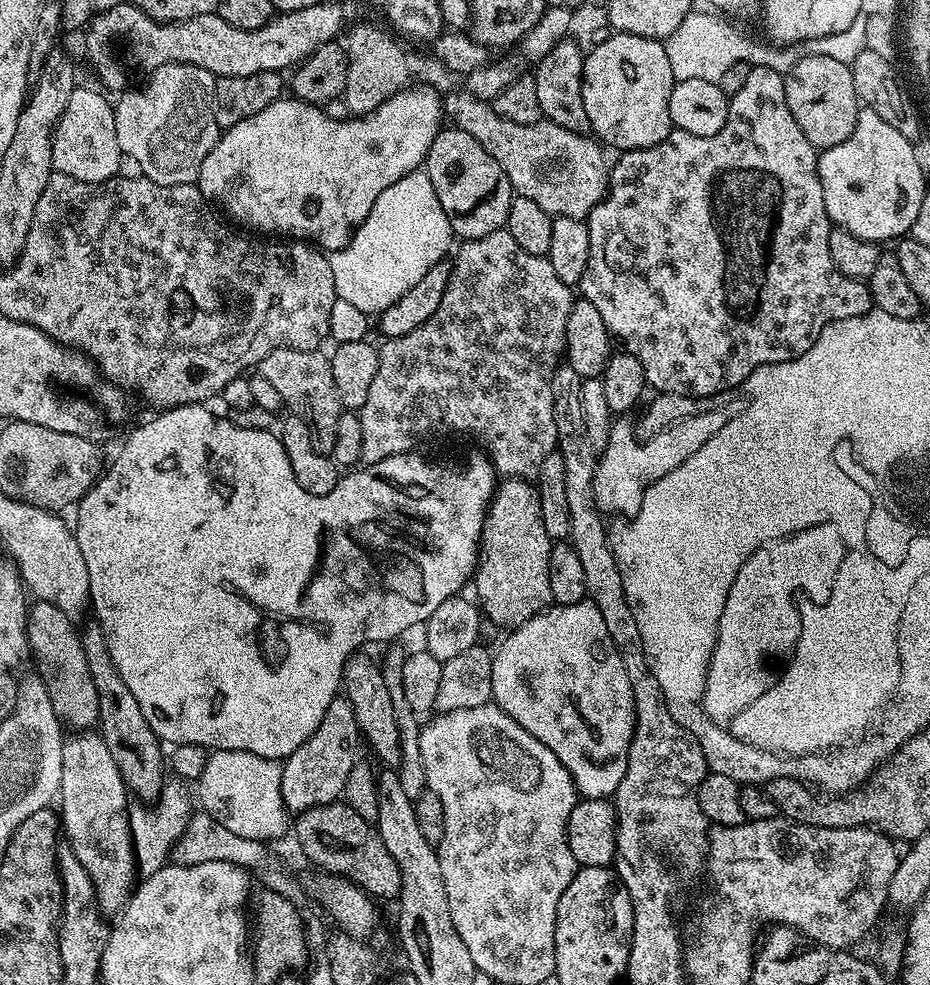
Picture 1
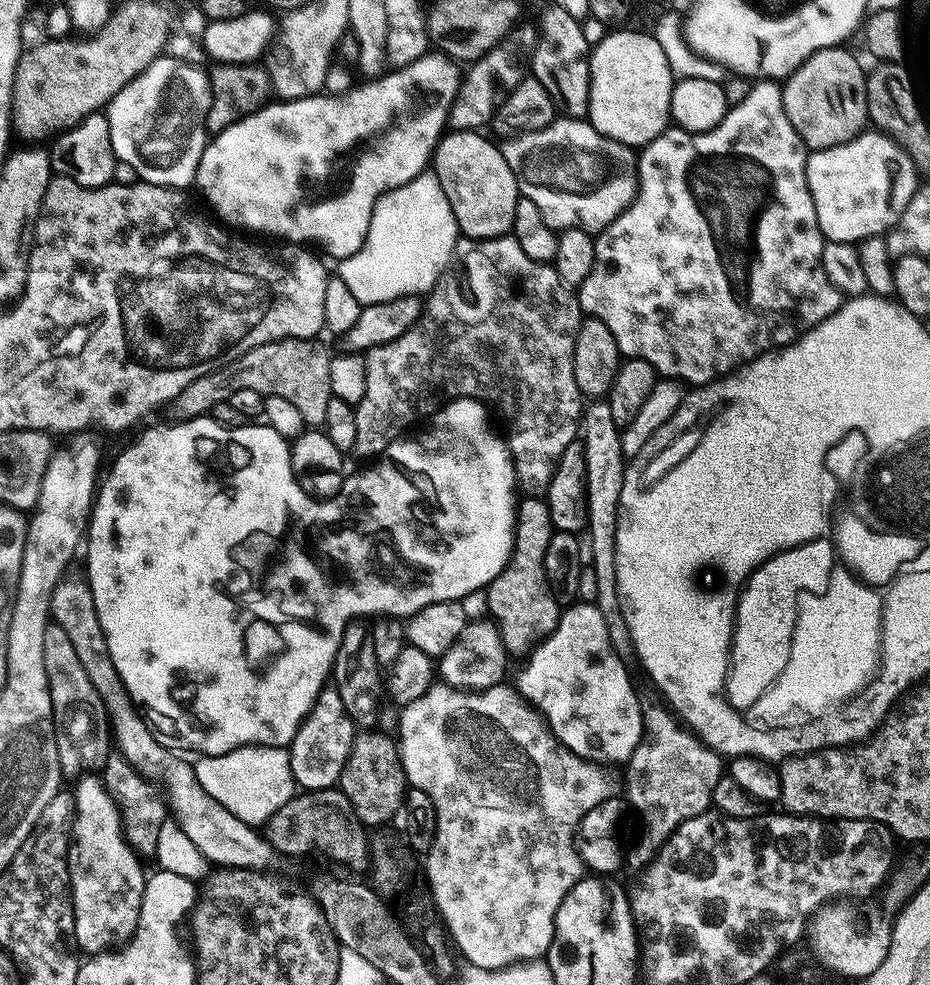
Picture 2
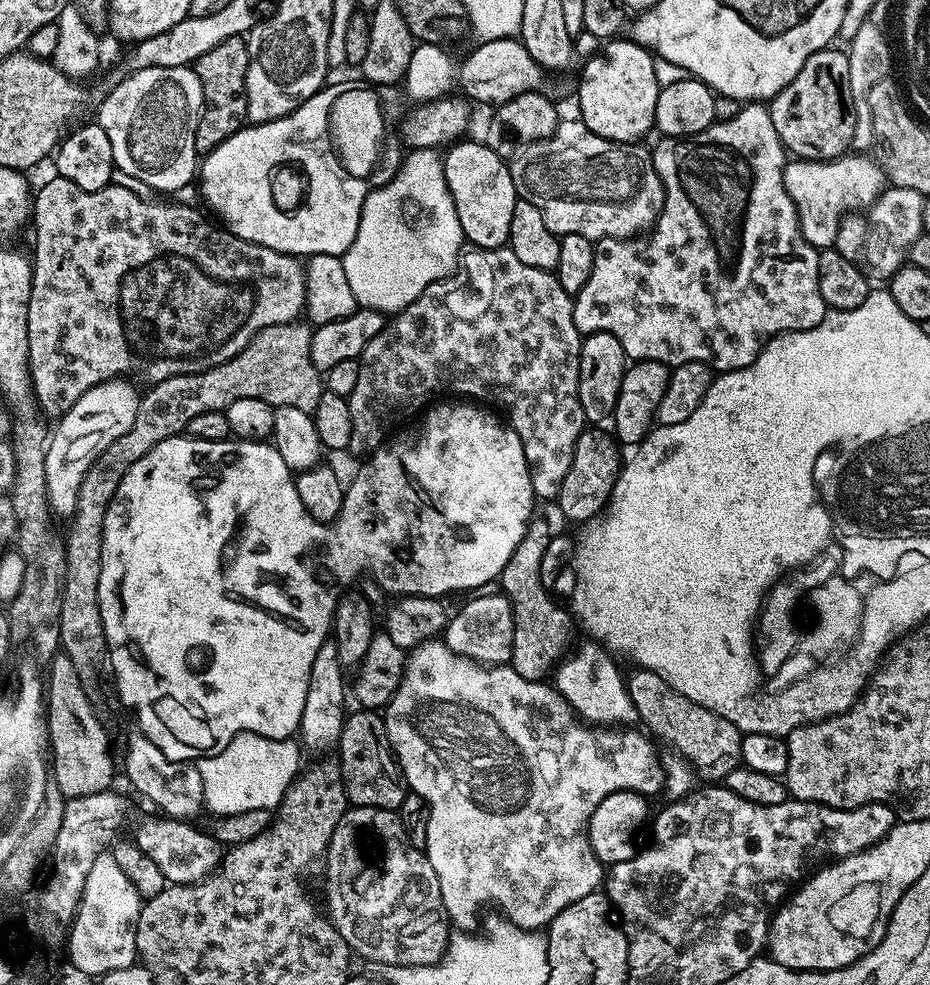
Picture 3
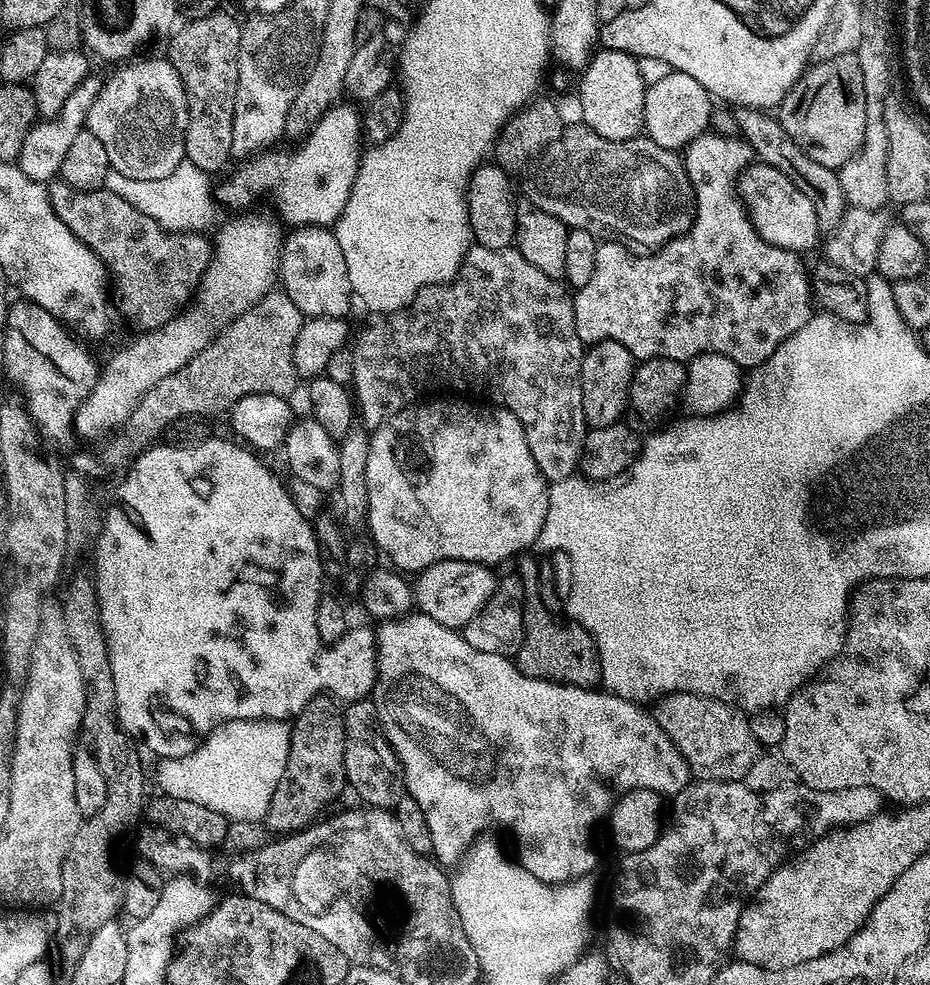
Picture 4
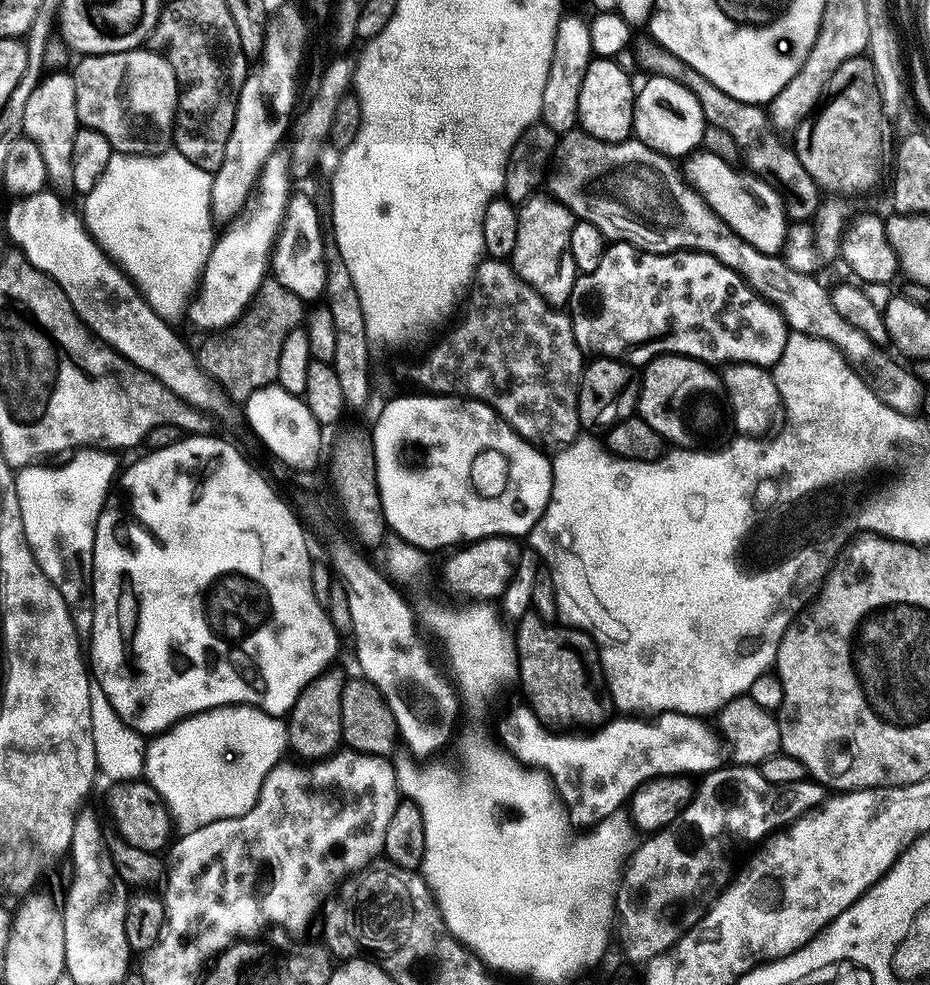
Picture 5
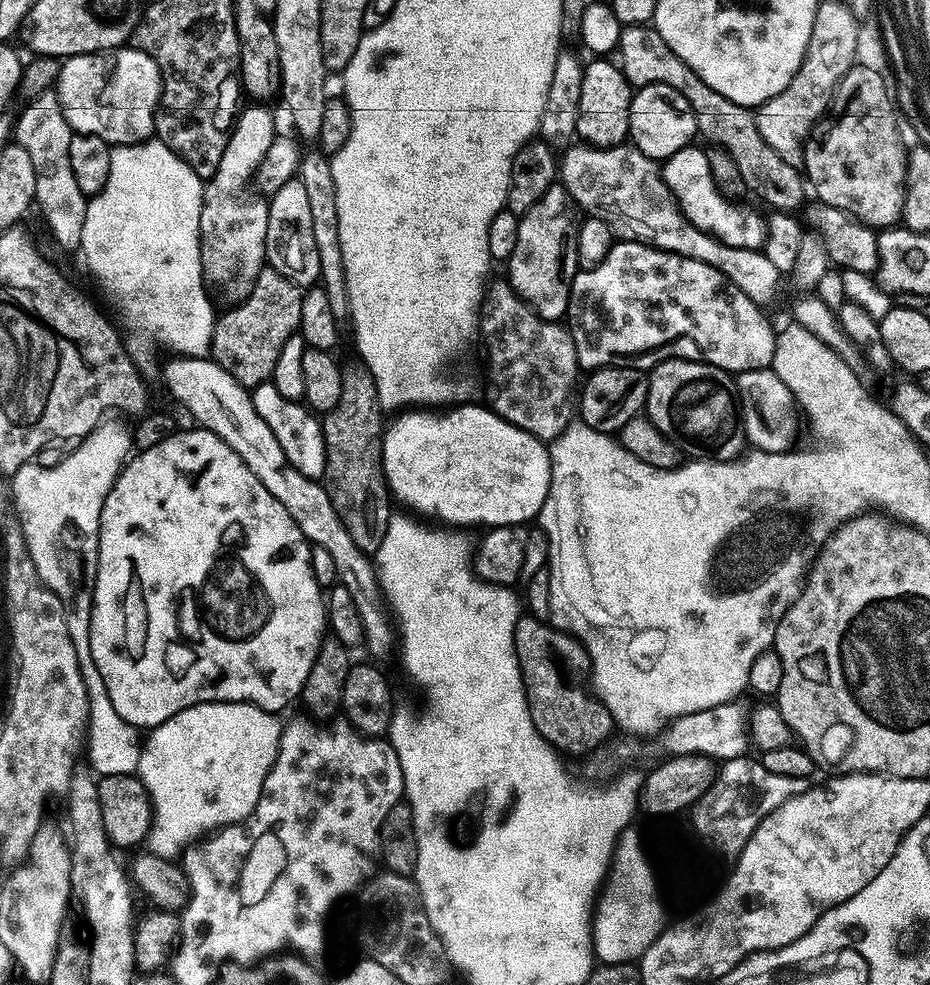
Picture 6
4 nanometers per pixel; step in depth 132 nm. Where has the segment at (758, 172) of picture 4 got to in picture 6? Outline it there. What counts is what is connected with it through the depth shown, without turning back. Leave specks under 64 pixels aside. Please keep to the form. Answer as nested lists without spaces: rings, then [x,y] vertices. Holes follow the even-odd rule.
[[[689,146],[678,150],[678,154],[674,154],[662,164],[664,181],[672,191],[672,197],[676,199],[680,213],[698,230],[709,232],[726,246],[763,249],[765,217],[751,212],[748,208],[739,208],[739,203],[727,200],[717,190],[711,178],[707,151],[696,147]]]

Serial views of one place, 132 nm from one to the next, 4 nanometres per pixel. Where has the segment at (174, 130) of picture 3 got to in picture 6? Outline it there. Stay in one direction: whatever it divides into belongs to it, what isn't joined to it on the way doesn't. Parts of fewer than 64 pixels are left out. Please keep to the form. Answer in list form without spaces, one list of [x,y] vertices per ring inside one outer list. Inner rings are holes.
[[[135,46],[69,56],[61,63],[54,91],[76,134],[94,134],[110,146],[142,143],[156,131],[162,77],[160,68]]]

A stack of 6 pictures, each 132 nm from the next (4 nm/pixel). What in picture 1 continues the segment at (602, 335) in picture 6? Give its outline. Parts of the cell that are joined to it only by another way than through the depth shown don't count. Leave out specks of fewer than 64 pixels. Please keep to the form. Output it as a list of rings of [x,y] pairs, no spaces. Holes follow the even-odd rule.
[[[751,67],[749,73],[746,74],[746,84],[742,90],[730,97],[728,102],[728,120],[722,126],[722,130],[718,130],[718,134],[713,136],[695,136],[694,134],[686,134],[686,130],[681,128],[669,132],[662,142],[658,142],[649,148],[633,148],[624,150],[619,153],[620,156],[610,168],[608,178],[608,191],[598,206],[594,206],[592,213],[586,217],[586,223],[590,230],[590,262],[586,262],[586,274],[580,279],[578,288],[582,290],[583,299],[594,302],[594,306],[598,309],[598,314],[602,314],[602,322],[606,322],[606,330],[608,335],[623,351],[628,352],[634,358],[638,358],[638,362],[642,362],[642,370],[644,371],[645,381],[649,385],[652,384],[660,394],[669,396],[695,396],[697,398],[705,398],[704,396],[716,396],[719,392],[724,392],[727,388],[739,389],[744,381],[748,379],[754,369],[763,364],[777,364],[778,362],[786,362],[798,358],[802,354],[806,354],[806,350],[810,350],[810,346],[814,346],[814,342],[818,338],[818,334],[822,334],[822,330],[830,322],[838,322],[842,318],[854,318],[858,314],[866,314],[873,311],[872,295],[868,289],[867,283],[862,280],[855,280],[846,274],[842,274],[842,270],[838,270],[838,266],[834,266],[834,258],[830,258],[830,234],[833,230],[833,223],[826,214],[826,202],[822,198],[822,182],[816,173],[816,162],[818,159],[817,149],[813,148],[810,142],[806,142],[806,138],[802,134],[802,130],[798,130],[798,122],[794,122],[794,114],[790,114],[790,110],[786,106],[786,94],[784,93],[784,76],[779,72],[770,70],[769,68]]]

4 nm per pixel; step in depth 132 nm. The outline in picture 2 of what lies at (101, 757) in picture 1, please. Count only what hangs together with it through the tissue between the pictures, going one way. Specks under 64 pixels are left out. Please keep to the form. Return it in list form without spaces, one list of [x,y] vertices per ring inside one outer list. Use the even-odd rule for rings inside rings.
[[[89,774],[74,784],[74,799],[76,801],[76,815],[72,826],[72,839],[68,846],[68,873],[70,874],[70,882],[72,883],[72,909],[74,910],[74,944],[81,953],[84,954],[104,954],[109,950],[119,949],[127,944],[128,939],[136,933],[138,926],[138,918],[140,917],[140,907],[144,901],[144,881],[146,879],[146,871],[142,865],[141,857],[137,856],[132,848],[124,840],[124,828],[120,825],[120,812],[116,808],[116,804],[109,798],[107,790],[104,788],[103,779],[97,778],[95,775]]]

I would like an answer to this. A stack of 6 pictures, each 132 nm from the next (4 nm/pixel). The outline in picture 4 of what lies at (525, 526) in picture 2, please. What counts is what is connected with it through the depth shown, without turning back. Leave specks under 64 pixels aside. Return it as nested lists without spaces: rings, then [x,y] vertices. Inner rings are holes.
[[[524,560],[518,569],[524,583],[524,637],[514,663],[523,676],[548,680],[552,684],[567,684],[569,688],[595,689],[601,683],[600,655],[590,633],[581,624],[546,610],[540,597],[540,564]]]

